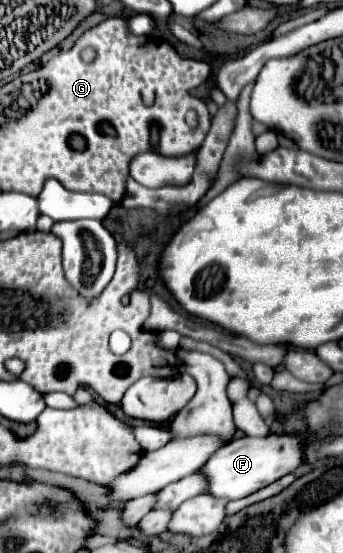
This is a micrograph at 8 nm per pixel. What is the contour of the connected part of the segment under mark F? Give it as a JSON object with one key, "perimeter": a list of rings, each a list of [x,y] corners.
{"perimeter":[[[270,434],[266,438],[234,438],[232,442],[224,444],[224,448],[218,448],[218,452],[214,452],[214,456],[210,456],[210,460],[198,470],[206,478],[204,494],[224,496],[226,500],[238,500],[264,488],[266,484],[272,484],[274,480],[290,474],[302,464],[302,444],[304,440],[300,436],[286,434]]]}

